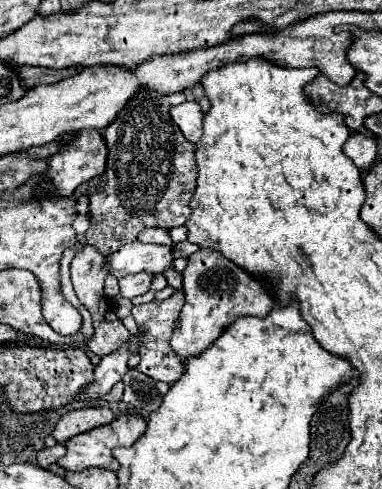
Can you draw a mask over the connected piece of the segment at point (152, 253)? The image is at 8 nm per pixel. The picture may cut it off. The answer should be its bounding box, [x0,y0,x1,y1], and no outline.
[108,243,172,277]

